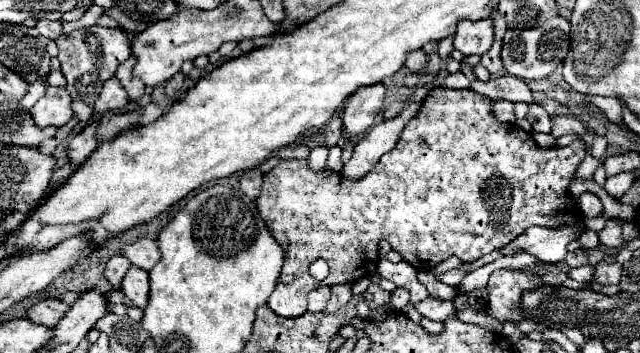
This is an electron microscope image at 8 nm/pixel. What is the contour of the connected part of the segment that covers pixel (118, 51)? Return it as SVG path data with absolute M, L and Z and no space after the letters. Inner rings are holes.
M39 20L35 26L41 36L47 36L57 42L59 46L59 62L61 62L61 72L67 78L67 90L73 100L81 100L89 106L97 100L103 84L115 74L117 66L129 60L131 56L131 42L127 38L127 32L121 28L101 28L101 26L89 26L71 32L69 36L61 34L61 22L49 22L49 20Z

